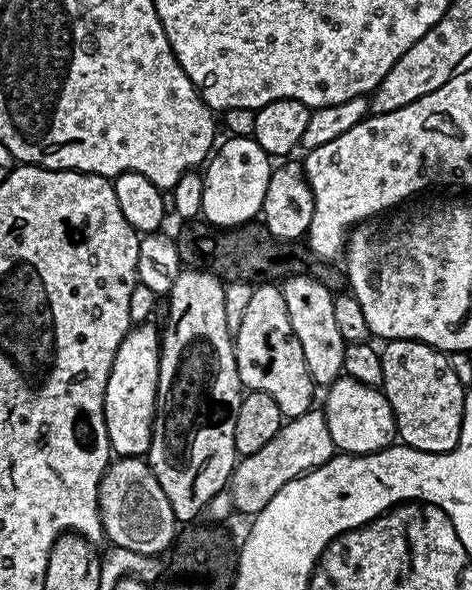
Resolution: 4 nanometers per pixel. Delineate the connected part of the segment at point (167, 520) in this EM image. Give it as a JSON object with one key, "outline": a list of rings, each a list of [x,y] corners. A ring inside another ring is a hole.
{"outline":[[[139,457],[110,460],[99,487],[99,511],[106,540],[124,552],[160,556],[168,552],[176,540],[176,517],[148,460]]]}

